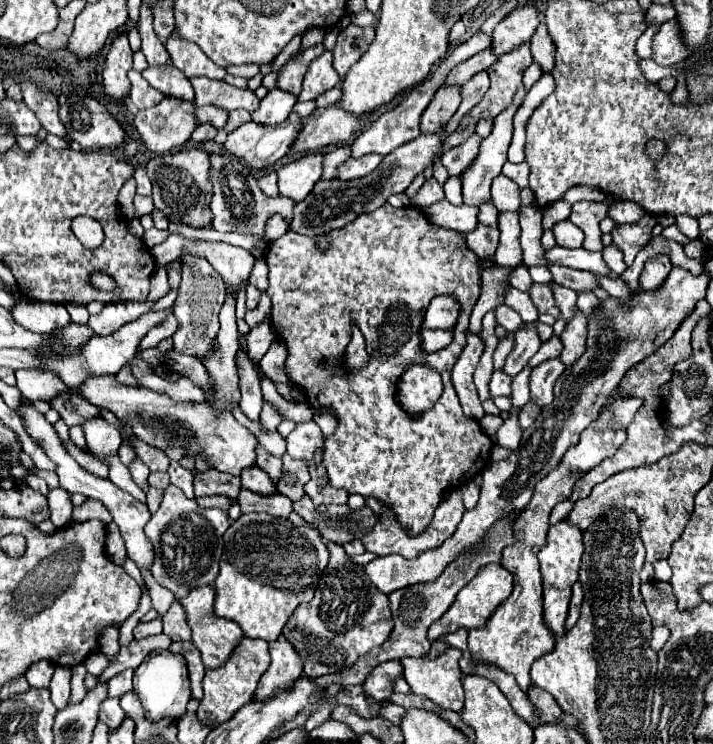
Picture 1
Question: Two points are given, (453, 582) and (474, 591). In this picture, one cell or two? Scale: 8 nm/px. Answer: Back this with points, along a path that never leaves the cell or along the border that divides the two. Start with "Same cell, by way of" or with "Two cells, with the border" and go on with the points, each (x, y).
Two cells, with the border (431, 642), (427, 636), (429, 628), (432, 626), (432, 623), (438, 621), (448, 611), (460, 589), (465, 587), (484, 565), (499, 562)

